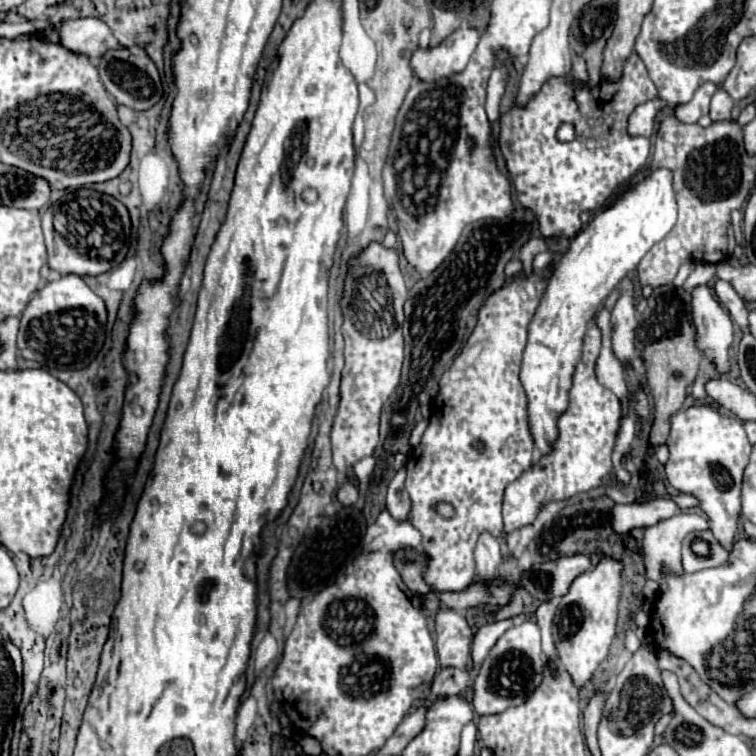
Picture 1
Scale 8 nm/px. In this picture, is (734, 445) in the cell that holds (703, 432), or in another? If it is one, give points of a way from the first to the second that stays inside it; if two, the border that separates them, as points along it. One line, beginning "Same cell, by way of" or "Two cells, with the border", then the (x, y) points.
Same cell, by way of (735, 442)

